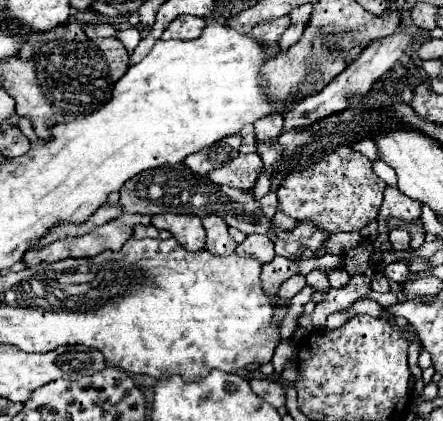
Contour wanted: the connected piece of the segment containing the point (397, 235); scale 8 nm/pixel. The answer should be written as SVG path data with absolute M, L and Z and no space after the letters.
M394 229L390 233L390 243L392 243L392 249L394 251L410 249L410 233L406 229Z

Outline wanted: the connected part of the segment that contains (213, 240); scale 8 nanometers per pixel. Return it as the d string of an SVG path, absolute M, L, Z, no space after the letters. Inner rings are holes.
M208 215L202 219L206 229L206 249L212 255L230 255L236 249L236 241L228 233L228 225L224 219L216 215Z

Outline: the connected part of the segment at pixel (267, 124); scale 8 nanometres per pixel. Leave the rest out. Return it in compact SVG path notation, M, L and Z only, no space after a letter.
M280 113L266 115L264 119L258 119L258 121L254 123L254 131L256 131L256 139L258 139L258 141L274 139L280 129L282 129L282 115L280 115Z

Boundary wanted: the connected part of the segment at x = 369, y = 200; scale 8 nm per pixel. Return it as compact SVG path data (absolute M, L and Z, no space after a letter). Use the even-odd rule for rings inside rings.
M338 147L338 151L332 151L332 155L326 155L320 163L312 163L312 167L304 167L304 171L292 171L278 189L278 203L288 217L298 221L312 219L328 233L360 231L376 219L384 189L386 183L374 175L372 161L366 155L350 147Z

